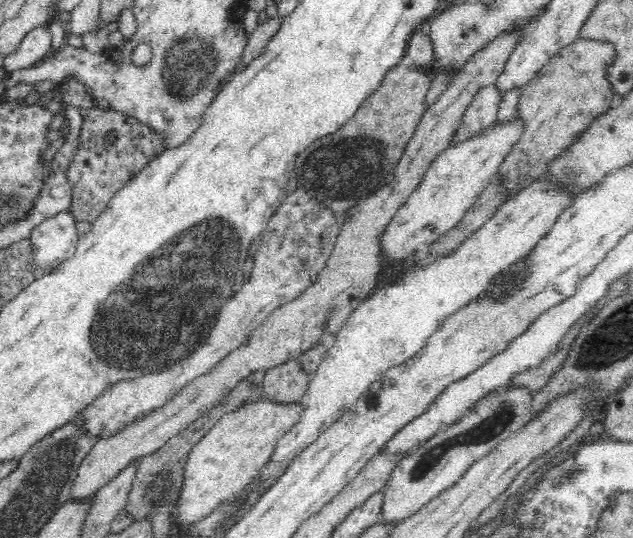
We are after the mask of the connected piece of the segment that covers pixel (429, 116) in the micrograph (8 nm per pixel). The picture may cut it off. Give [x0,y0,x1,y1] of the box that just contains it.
[70,31,523,504]

